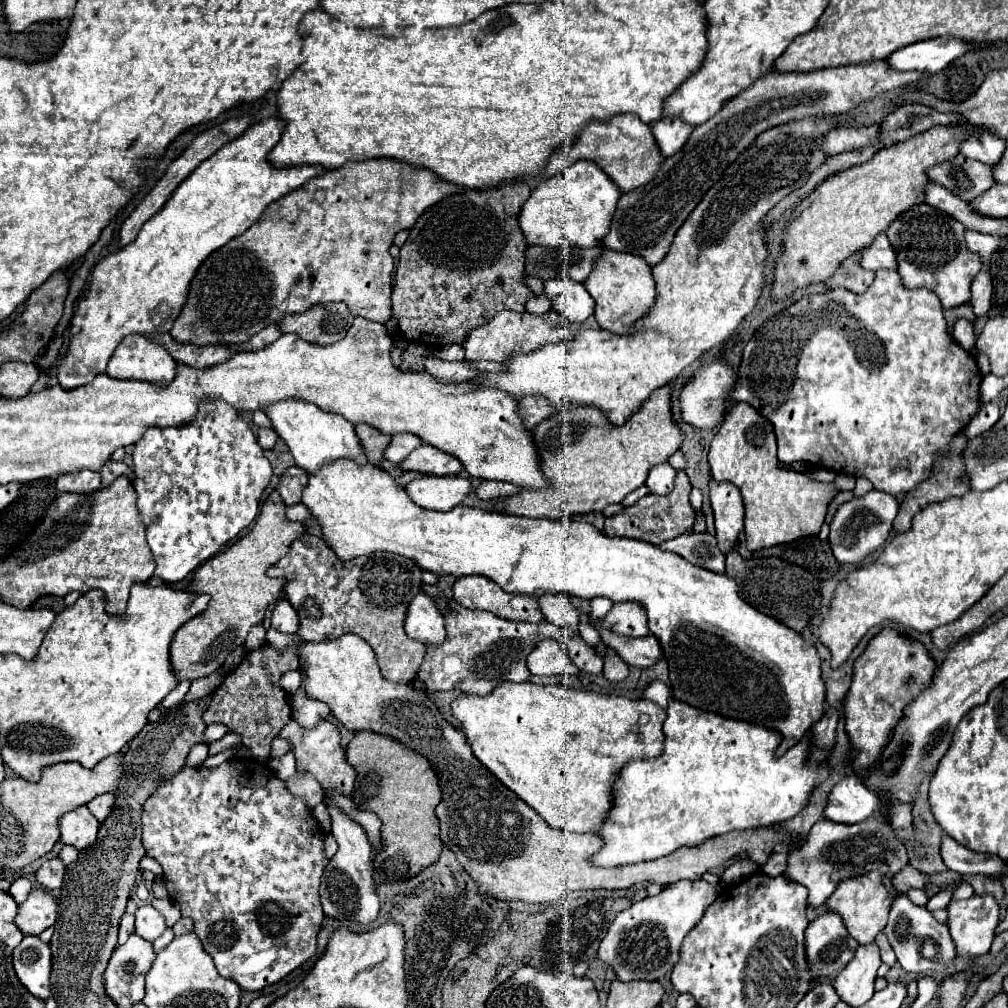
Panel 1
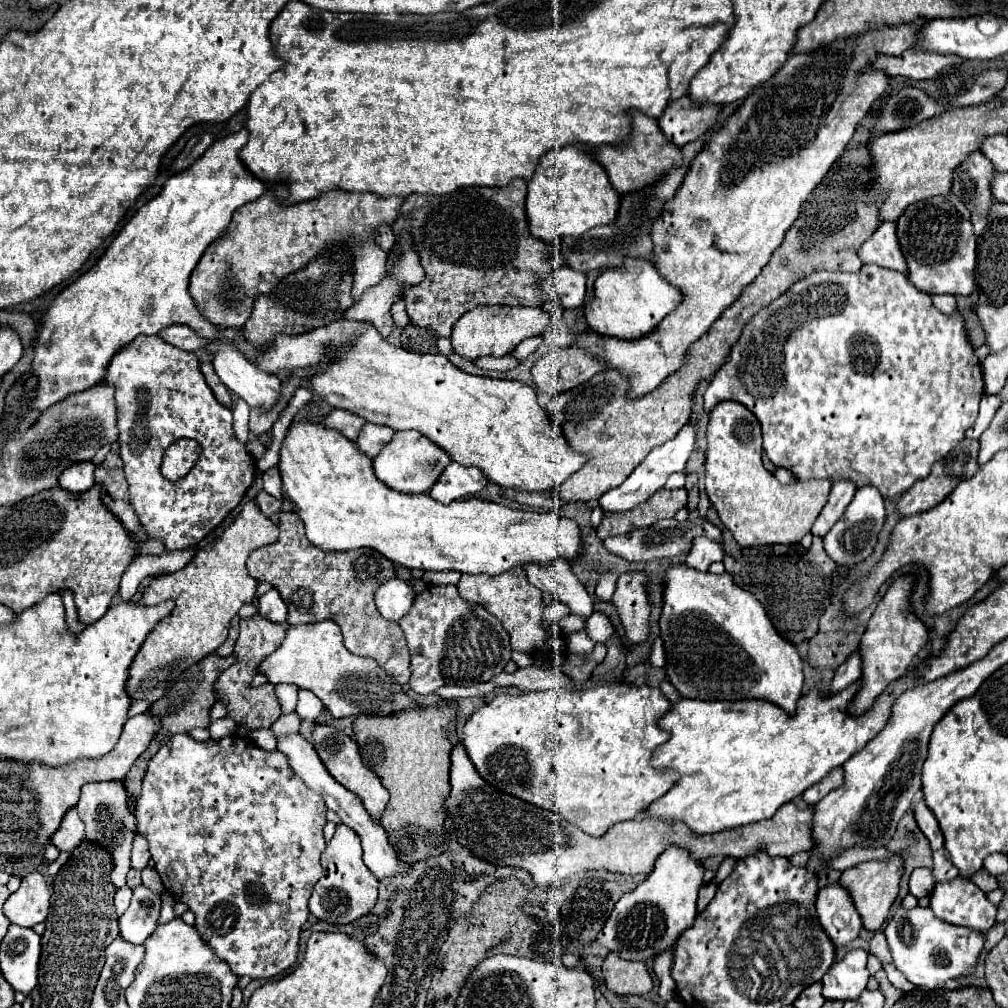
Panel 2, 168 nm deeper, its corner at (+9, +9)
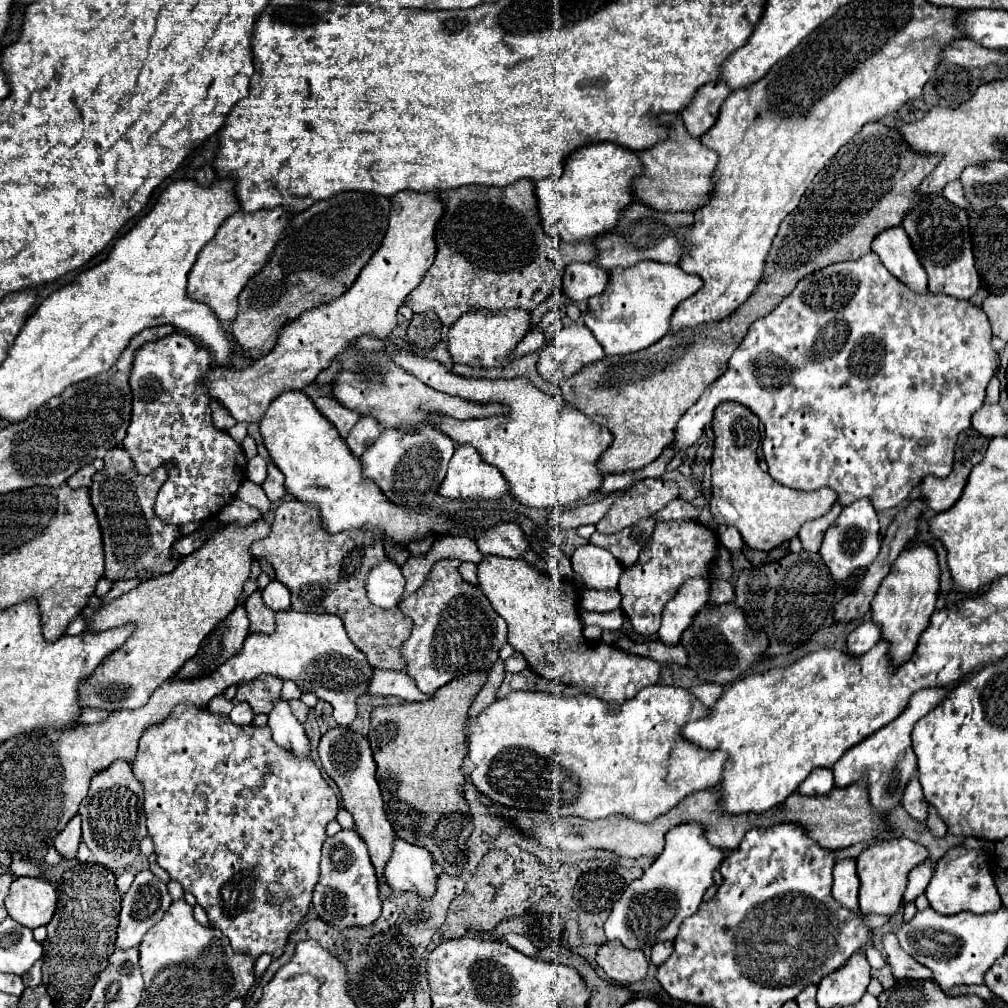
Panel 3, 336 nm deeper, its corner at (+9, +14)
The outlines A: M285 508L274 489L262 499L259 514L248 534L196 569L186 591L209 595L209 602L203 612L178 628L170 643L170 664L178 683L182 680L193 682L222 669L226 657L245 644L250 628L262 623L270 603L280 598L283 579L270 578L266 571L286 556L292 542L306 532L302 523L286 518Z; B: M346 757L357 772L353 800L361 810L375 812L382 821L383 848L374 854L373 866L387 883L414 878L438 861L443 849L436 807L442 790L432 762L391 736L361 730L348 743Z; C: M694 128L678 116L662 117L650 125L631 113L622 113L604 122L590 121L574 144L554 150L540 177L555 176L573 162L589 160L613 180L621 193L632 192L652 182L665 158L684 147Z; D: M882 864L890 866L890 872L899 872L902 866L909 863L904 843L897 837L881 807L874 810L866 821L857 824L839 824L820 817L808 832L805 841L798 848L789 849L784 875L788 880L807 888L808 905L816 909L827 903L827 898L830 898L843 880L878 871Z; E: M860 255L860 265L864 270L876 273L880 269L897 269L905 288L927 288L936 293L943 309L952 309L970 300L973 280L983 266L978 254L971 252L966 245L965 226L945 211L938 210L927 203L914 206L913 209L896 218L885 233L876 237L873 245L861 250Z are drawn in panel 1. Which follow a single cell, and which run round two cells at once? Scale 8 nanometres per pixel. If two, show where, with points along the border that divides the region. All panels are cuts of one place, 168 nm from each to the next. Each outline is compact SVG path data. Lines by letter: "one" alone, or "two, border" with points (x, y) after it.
A: one
B: one
C: two, border (649, 125), (655, 142), (665, 157)
D: one
E: two, border (885, 233), (885, 236), (894, 248), (897, 269)

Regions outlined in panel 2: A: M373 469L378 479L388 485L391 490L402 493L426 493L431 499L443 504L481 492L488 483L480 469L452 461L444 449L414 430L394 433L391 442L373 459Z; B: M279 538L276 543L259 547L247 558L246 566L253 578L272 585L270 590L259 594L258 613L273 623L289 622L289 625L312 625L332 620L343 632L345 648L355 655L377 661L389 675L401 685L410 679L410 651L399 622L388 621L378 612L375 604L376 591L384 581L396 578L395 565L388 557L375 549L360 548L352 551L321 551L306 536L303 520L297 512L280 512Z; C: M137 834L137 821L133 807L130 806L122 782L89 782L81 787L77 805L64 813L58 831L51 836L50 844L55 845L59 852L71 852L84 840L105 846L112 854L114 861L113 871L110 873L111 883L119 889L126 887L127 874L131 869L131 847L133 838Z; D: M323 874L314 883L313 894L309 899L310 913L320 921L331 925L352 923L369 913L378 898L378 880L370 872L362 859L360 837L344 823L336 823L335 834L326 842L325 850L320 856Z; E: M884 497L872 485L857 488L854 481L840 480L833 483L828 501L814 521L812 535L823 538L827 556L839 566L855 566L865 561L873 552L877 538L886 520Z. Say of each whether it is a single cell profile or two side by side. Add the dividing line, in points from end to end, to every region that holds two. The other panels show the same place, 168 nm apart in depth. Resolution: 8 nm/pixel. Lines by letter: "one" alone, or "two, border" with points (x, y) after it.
A: two, border (451, 459), (428, 489), (428, 493)
B: two, border (272, 588), (280, 595), (287, 607), (287, 621)
C: two, border (76, 805), (79, 820), (84, 826), (84, 839)
D: one
E: two, border (858, 488), (840, 516), (823, 536)

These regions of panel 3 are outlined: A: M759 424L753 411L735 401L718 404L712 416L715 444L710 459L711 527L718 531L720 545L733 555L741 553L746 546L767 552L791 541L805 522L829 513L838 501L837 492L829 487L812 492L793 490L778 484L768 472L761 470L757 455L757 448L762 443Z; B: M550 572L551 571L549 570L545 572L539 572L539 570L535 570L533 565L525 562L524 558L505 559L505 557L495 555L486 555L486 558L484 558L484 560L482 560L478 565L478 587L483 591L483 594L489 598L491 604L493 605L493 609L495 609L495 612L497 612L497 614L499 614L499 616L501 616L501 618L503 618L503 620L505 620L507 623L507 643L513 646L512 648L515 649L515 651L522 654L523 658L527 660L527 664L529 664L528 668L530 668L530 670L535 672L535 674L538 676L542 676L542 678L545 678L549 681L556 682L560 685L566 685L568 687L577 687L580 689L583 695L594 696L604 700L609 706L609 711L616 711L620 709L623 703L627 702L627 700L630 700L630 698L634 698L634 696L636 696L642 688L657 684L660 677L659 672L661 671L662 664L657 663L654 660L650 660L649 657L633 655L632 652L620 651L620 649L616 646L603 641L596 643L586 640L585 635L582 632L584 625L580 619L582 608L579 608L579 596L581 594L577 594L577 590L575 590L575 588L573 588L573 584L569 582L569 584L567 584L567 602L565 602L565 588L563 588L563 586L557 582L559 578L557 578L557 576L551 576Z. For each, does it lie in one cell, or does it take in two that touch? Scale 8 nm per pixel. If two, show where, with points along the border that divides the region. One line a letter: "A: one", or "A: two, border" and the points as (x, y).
A: two, border (717, 529), (721, 524), (732, 525), (740, 533), (746, 545)
B: one

